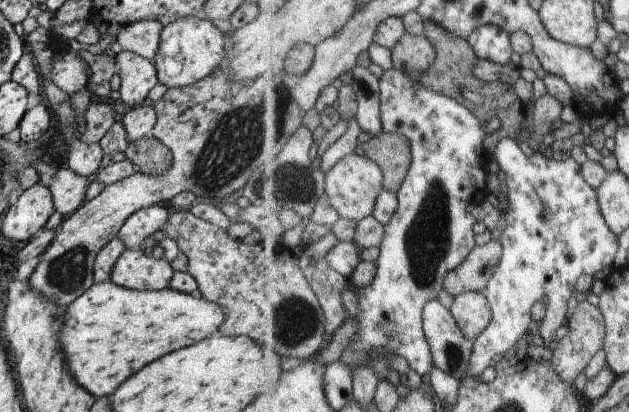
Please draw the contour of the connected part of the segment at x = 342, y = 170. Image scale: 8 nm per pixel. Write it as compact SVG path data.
M358 151L340 161L327 177L327 193L331 203L344 218L362 222L377 211L378 201L387 191L385 189L385 169L369 156L362 156Z

